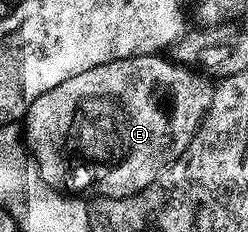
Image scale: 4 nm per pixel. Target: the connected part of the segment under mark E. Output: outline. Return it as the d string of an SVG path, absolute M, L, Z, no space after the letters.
M153 53L150 55L131 55L118 61L110 61L106 65L98 65L94 69L86 69L86 73L78 73L78 77L70 77L62 81L62 85L54 85L50 93L42 93L31 105L22 120L22 139L26 144L29 155L38 165L46 185L50 185L55 191L65 193L75 193L77 196L110 197L111 199L121 199L127 195L138 193L150 185L164 174L165 169L172 164L190 145L194 133L199 129L200 123L204 120L204 114L210 109L214 83L209 76L197 73L191 67L185 67L182 63L177 63L175 59L164 53Z

